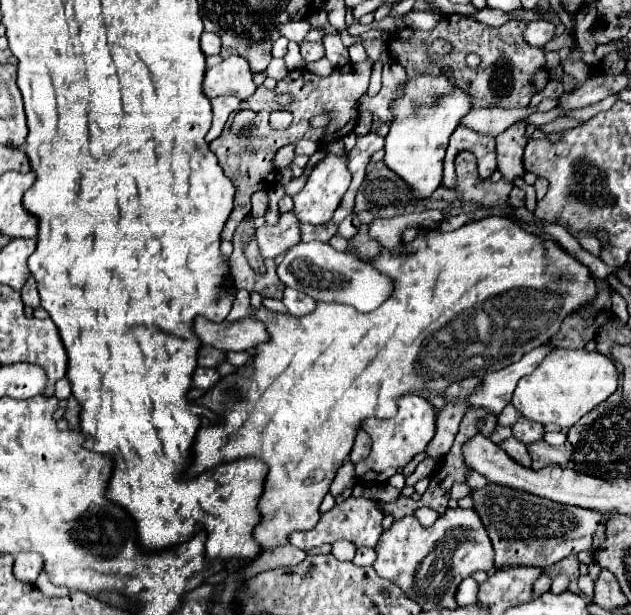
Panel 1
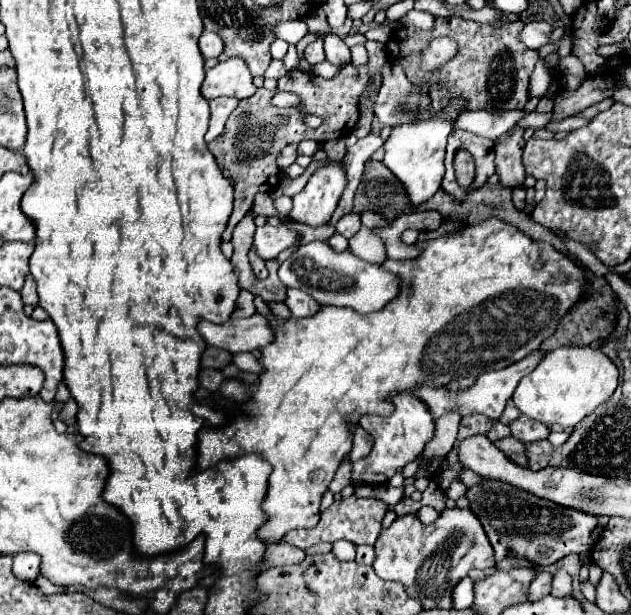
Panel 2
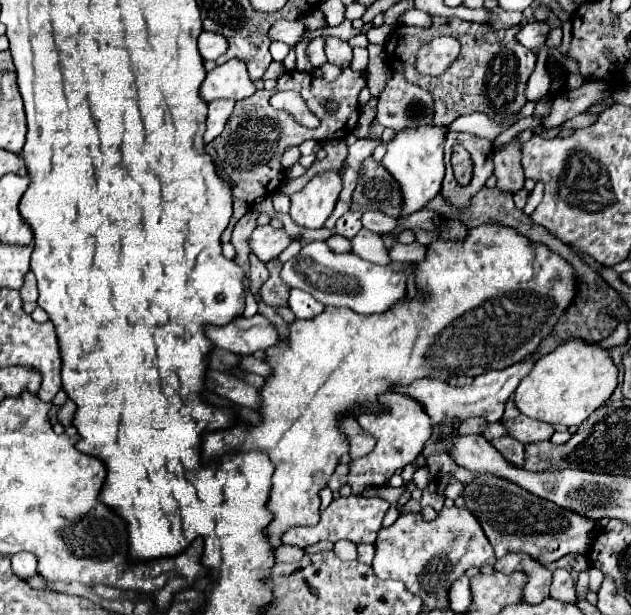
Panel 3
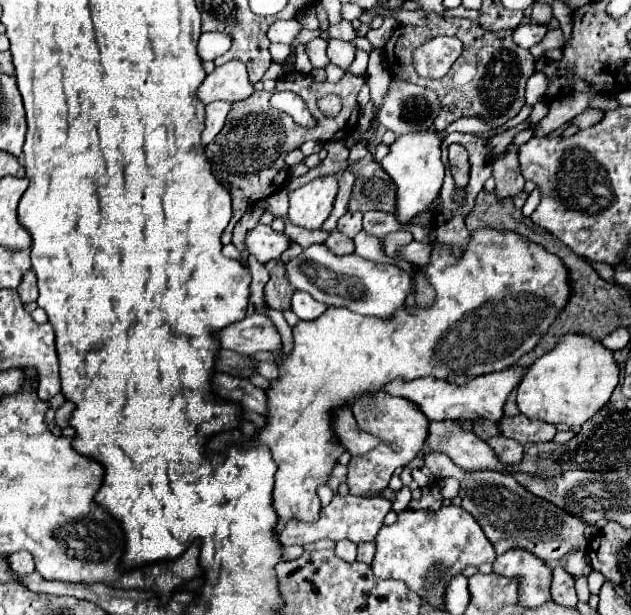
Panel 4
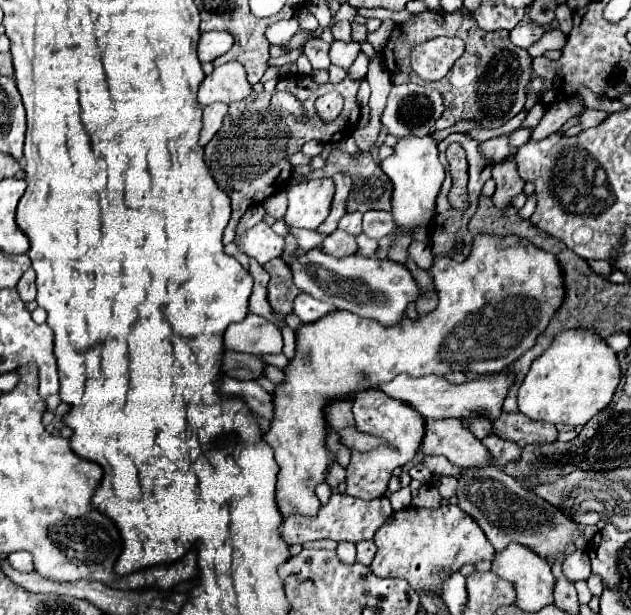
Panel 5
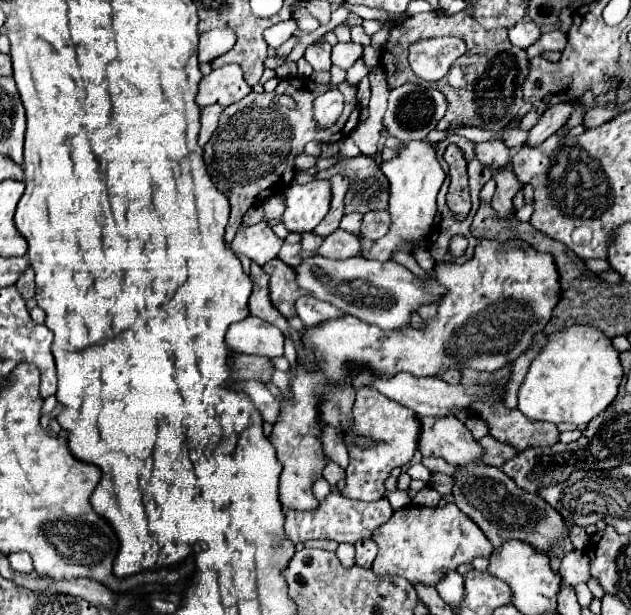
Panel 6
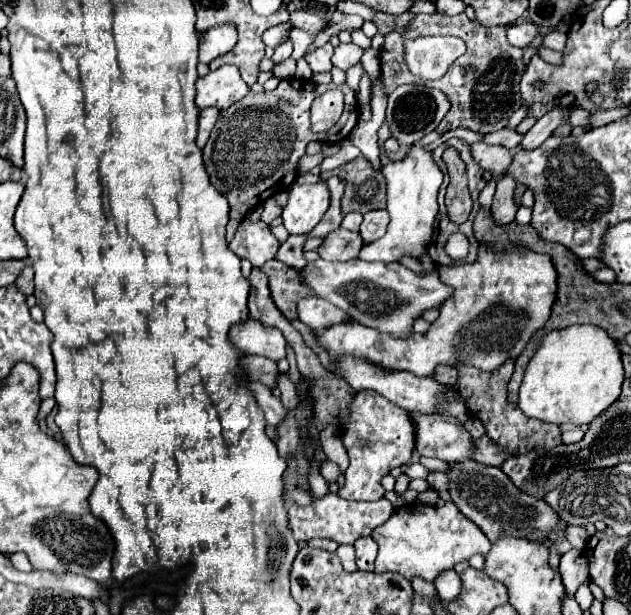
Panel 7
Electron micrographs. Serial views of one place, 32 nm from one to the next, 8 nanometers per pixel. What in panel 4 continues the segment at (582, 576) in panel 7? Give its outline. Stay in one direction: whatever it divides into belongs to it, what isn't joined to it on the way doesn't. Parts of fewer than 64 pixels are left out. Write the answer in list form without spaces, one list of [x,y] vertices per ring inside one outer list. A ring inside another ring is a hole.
[[[572,552],[568,556],[568,564],[566,564],[566,572],[572,574],[574,578],[582,576],[582,574],[590,574],[590,560],[586,552]]]

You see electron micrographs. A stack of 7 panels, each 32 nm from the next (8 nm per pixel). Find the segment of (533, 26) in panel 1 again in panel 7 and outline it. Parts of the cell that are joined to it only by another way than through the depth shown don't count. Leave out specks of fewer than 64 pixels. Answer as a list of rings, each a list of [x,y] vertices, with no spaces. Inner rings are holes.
[[[526,22],[526,24],[514,24],[508,28],[508,40],[518,46],[518,48],[524,48],[528,46],[536,36],[538,36],[538,26],[532,24],[532,22]]]

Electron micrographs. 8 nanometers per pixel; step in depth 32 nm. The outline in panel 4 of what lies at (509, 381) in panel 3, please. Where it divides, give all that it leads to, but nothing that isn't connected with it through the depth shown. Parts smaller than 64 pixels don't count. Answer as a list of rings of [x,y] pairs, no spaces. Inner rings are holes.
[[[510,366],[510,368],[500,370],[500,372],[476,376],[464,386],[456,386],[456,384],[450,384],[446,380],[438,380],[438,378],[432,378],[432,376],[416,378],[416,380],[410,380],[410,382],[394,380],[384,390],[394,394],[394,396],[402,396],[402,398],[412,400],[434,422],[442,422],[442,420],[460,420],[462,422],[462,420],[470,420],[470,418],[486,418],[490,422],[498,422],[504,414],[506,398],[520,384],[520,380],[524,378],[524,374],[528,370],[530,370],[528,366]]]

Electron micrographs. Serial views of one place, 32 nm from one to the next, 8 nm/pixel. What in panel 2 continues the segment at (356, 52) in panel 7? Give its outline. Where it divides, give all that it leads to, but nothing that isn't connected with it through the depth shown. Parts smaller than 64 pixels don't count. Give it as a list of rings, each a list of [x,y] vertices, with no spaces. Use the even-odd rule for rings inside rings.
[[[326,34],[324,36],[324,48],[326,48],[326,60],[332,62],[334,66],[342,68],[350,62],[350,48],[342,42],[340,36]]]

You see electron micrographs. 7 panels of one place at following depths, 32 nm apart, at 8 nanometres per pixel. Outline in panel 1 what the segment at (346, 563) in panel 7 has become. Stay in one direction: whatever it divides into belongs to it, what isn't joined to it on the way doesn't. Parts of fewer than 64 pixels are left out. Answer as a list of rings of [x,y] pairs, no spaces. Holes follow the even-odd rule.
[[[338,540],[332,544],[332,556],[338,560],[352,560],[356,554],[356,546],[348,540]]]

